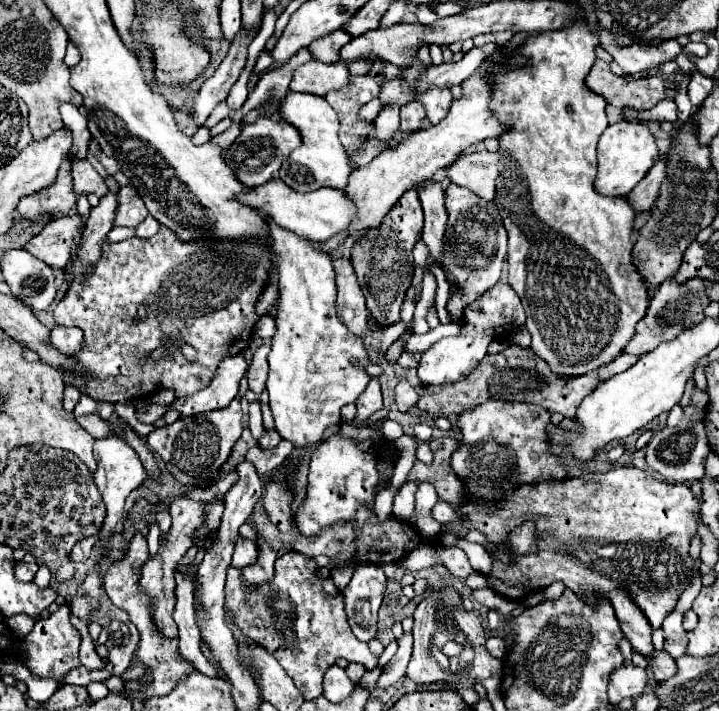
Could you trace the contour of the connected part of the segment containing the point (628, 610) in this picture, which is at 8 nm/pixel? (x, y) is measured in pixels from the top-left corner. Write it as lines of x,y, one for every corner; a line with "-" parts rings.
611,591
609,593
609,601
615,609
615,615
621,623
621,629
625,633
625,637
629,639
629,643
633,645
633,649
643,655
643,657
651,657
653,649
653,641
651,641
651,625
647,625
645,615
637,609
637,605
631,601
631,597
625,591

